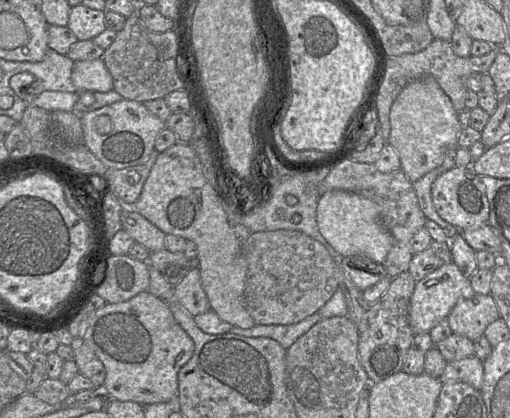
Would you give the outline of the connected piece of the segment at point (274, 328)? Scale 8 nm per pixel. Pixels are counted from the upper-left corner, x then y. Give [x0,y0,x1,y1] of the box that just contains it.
[230,313,322,350]

